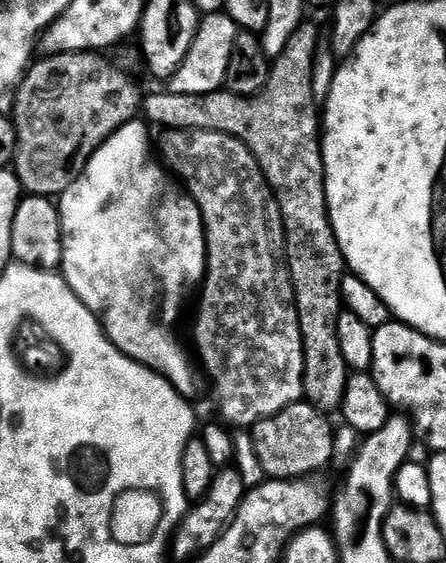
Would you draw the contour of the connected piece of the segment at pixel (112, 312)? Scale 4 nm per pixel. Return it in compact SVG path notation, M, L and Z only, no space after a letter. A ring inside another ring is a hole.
M144 121L128 122L118 128L89 157L84 170L59 196L58 271L68 282L73 296L89 312L98 313L101 327L119 351L169 379L178 394L192 401L196 395L196 371L176 336L176 326L184 302L197 294L208 271L204 218L192 196L169 174L165 164L158 161L154 154L154 135L152 139L148 129L149 124Z

